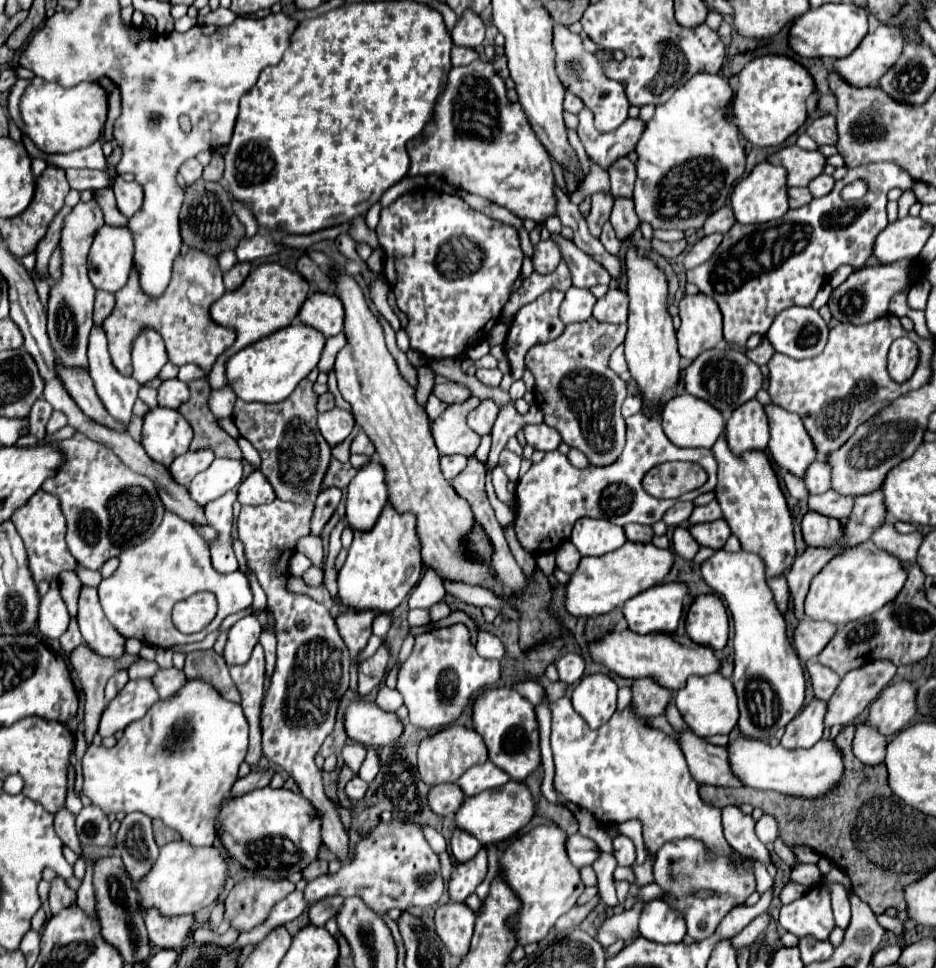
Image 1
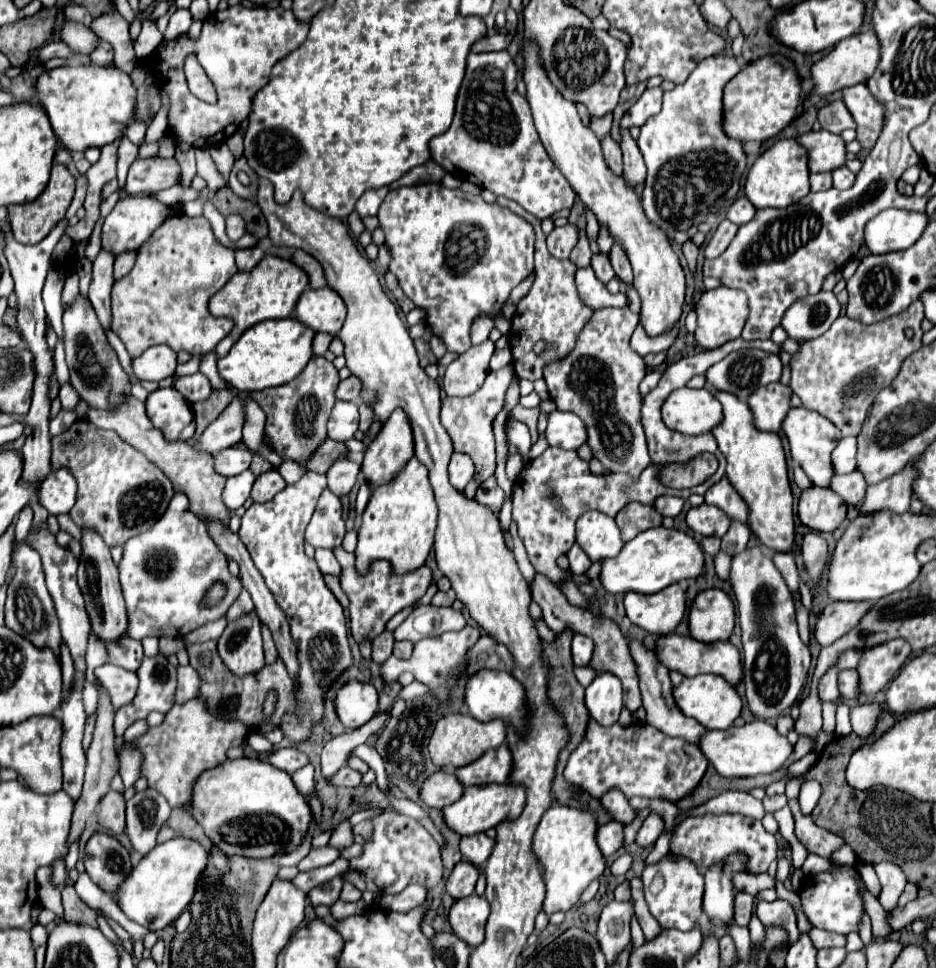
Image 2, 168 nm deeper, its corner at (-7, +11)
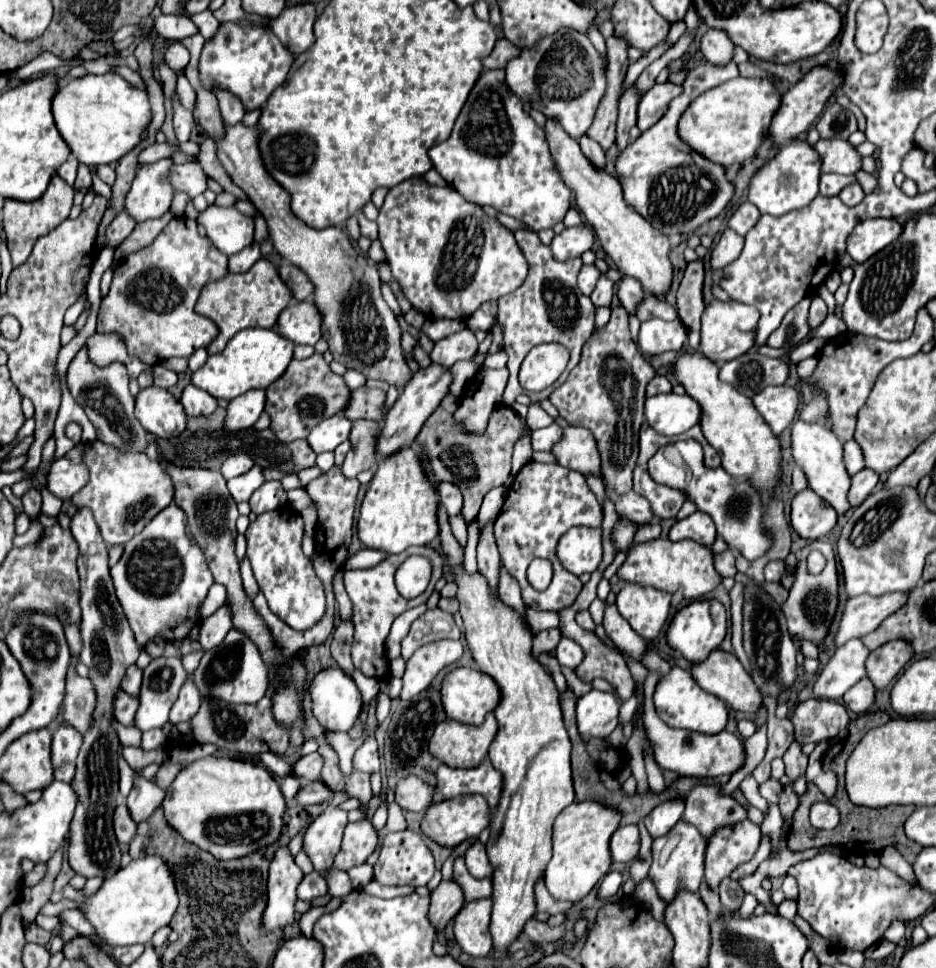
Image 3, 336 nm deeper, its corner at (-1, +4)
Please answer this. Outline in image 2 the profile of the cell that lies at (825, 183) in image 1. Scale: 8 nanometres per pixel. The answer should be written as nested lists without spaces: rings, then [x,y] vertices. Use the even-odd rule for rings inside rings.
[[[848,167],[834,169],[832,175],[834,175],[834,187],[836,189],[850,189],[854,185],[854,181],[856,181],[856,175]]]

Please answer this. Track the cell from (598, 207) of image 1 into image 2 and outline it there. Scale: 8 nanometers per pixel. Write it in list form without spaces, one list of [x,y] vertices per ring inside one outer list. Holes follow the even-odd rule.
[[[606,135],[602,139],[602,151],[604,151],[608,167],[614,173],[622,173],[622,151],[620,151],[620,145],[612,139],[612,135]]]

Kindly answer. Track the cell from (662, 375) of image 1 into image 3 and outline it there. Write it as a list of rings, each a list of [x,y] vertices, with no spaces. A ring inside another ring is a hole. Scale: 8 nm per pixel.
[[[546,118],[544,134],[558,176],[574,194],[578,212],[592,226],[596,238],[600,240],[604,252],[612,258],[616,270],[624,276],[636,278],[646,294],[664,298],[674,278],[674,268],[668,258],[668,238],[662,232],[658,232],[648,220],[644,220],[634,208],[630,208],[630,204],[626,204],[618,178],[608,174],[606,168],[596,168],[584,156],[578,142],[566,136],[566,132],[562,132],[562,128],[554,124],[554,120]]]

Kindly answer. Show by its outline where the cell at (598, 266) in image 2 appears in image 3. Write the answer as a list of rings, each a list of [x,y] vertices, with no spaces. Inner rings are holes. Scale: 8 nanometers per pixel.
[[[602,274],[598,278],[598,284],[596,284],[594,292],[590,294],[590,300],[594,302],[594,306],[610,306],[612,294],[614,294],[614,282],[608,280],[606,274]]]

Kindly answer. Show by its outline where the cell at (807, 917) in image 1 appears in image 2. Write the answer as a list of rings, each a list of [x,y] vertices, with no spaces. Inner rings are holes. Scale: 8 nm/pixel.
[[[834,865],[834,869],[818,873],[810,877],[810,882],[802,883],[802,907],[810,919],[810,923],[818,929],[826,929],[832,933],[848,935],[860,929],[862,915],[866,913],[860,889],[860,873],[852,865]]]

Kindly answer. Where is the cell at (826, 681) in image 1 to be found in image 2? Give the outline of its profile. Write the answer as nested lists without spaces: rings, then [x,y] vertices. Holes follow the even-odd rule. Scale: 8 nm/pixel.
[[[854,669],[850,671],[844,671],[840,675],[840,693],[842,693],[842,699],[846,701],[862,701],[860,697],[860,677]]]

